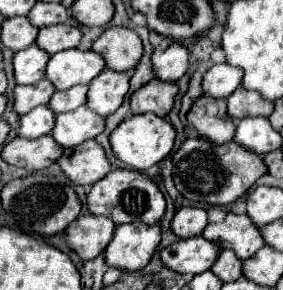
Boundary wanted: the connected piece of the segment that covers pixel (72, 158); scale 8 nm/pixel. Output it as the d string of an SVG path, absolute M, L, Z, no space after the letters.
M87 140L75 148L67 148L59 158L59 166L73 184L85 188L99 182L111 170L111 162L107 160L105 150L95 140Z

